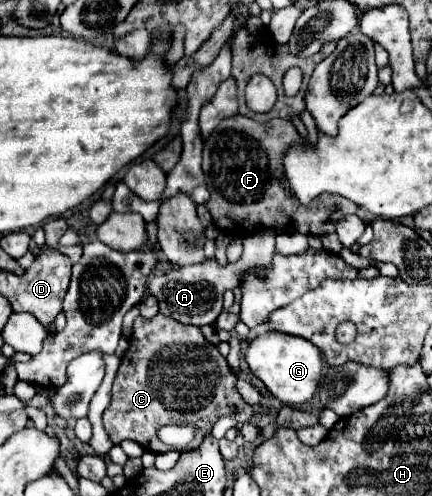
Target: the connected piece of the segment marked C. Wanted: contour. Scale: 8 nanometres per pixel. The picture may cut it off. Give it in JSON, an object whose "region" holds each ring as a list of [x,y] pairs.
{"region":[[[161,313],[153,319],[137,317],[133,325],[131,345],[121,357],[121,367],[113,381],[113,399],[103,413],[105,431],[109,433],[109,439],[115,445],[119,445],[123,439],[131,439],[151,453],[165,453],[165,443],[159,441],[155,431],[171,423],[185,423],[193,425],[197,431],[205,431],[209,427],[209,421],[231,413],[231,403],[245,403],[235,387],[235,381],[237,375],[231,371],[217,347],[203,337],[199,327],[185,327]]]}

